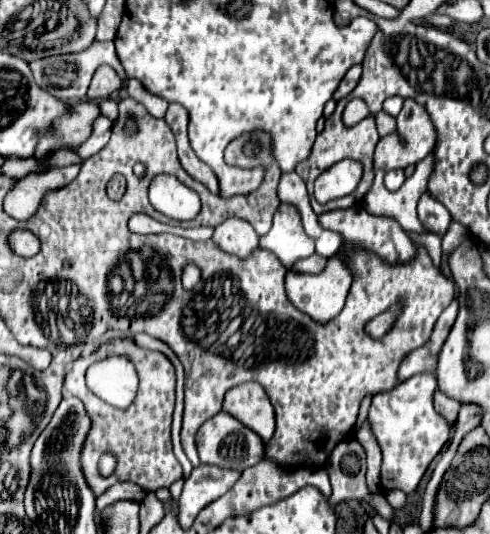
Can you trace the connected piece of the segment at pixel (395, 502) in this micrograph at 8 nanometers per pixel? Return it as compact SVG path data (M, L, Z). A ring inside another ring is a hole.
M391 489L389 493L385 493L385 499L387 499L389 505L395 507L395 509L401 509L401 507L405 505L405 493L399 491L399 489Z

